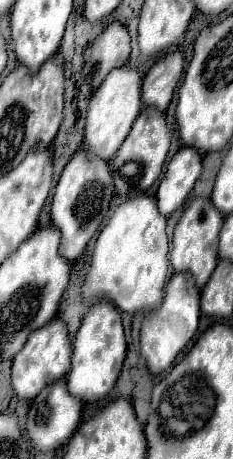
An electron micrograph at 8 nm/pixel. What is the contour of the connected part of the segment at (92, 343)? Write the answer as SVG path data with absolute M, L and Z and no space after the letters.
M101 301L89 309L85 315L73 343L73 357L71 357L71 371L67 375L67 387L69 393L83 403L95 403L103 399L115 385L123 361L127 353L127 341L125 331L121 325L121 315L115 309L115 305Z

